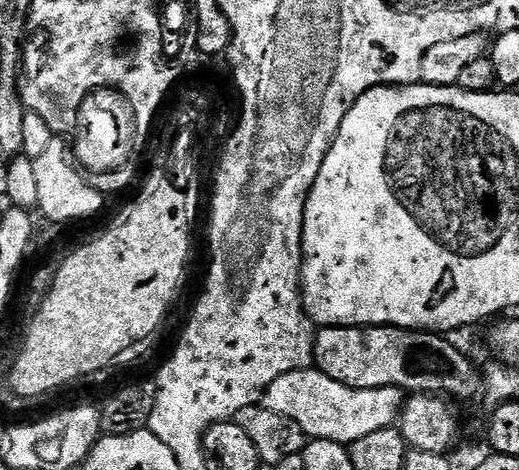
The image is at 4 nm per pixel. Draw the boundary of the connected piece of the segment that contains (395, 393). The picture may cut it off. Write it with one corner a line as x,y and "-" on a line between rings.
306,369
283,373
283,377
271,381
259,403
271,413
291,417
310,440
326,439
348,445
359,441
359,437
394,426
401,418
403,392
398,387
360,391
327,377
322,371

